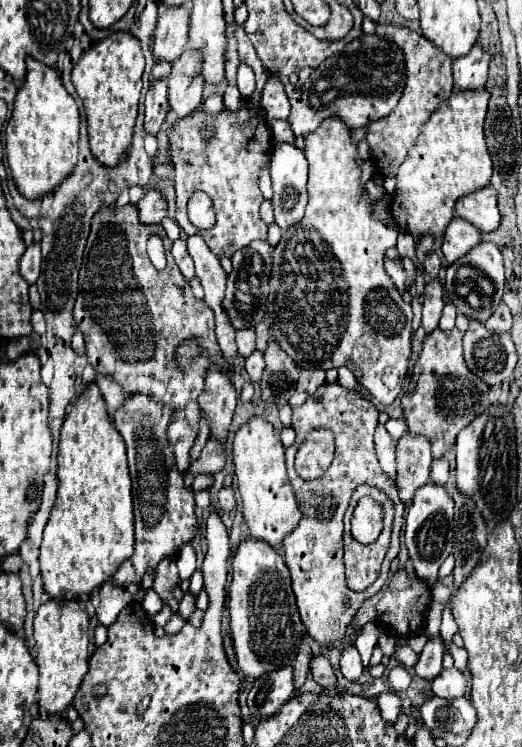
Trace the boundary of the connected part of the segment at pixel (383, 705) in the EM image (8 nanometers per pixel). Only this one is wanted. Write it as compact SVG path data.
M384 690L382 694L378 694L376 702L378 702L378 706L380 706L382 718L384 718L386 722L396 722L398 714L400 714L400 708L402 708L402 700L400 700L392 690Z

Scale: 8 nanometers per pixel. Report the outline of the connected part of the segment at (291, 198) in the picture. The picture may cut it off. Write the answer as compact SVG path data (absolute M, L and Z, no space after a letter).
M274 144L272 146L272 166L270 166L270 176L272 176L272 188L274 188L274 198L272 198L272 206L274 206L274 220L276 224L286 230L290 226L294 226L296 222L300 222L300 218L304 216L304 208L308 204L308 160L304 156L304 152L300 148L296 148L294 144Z

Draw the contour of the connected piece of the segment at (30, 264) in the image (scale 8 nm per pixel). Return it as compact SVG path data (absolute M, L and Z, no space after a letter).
M32 244L26 248L20 260L20 272L28 284L34 284L40 274L40 244Z

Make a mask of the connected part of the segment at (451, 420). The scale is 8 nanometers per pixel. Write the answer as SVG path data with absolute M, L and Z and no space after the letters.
M438 328L424 338L424 348L414 366L412 380L412 388L402 398L406 424L412 434L428 436L432 456L440 458L440 454L448 454L452 450L458 432L468 426L468 422L472 422L480 410L490 406L490 388L466 368L462 356L462 332L458 328L452 328L450 332Z

